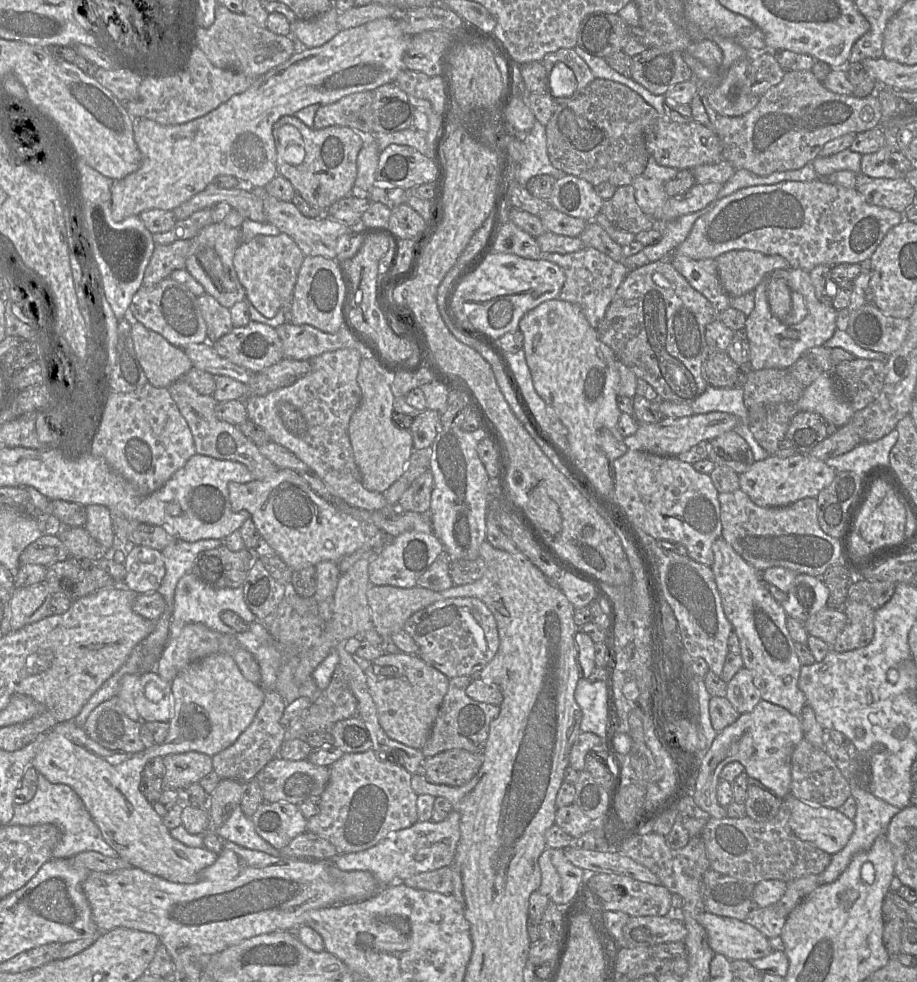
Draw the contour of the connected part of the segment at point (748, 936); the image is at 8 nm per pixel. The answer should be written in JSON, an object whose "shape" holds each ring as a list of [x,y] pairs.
{"shape":[[[703,912],[698,922],[705,928],[715,954],[722,954],[731,961],[752,961],[773,952],[769,939],[745,921]]]}

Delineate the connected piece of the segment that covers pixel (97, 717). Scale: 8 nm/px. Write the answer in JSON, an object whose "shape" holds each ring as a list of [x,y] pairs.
{"shape":[[[114,696],[89,714],[83,729],[93,741],[106,749],[138,753],[146,749],[140,738],[143,724],[141,720],[131,720]]]}

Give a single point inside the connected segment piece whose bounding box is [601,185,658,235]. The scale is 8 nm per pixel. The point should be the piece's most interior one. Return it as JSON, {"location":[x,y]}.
{"location":[622,210]}

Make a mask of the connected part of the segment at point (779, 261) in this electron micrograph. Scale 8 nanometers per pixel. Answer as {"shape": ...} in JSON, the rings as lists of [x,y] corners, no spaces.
{"shape":[[[732,250],[716,258],[720,282],[733,298],[754,291],[775,270],[789,268],[780,255],[765,255],[752,250]]]}

